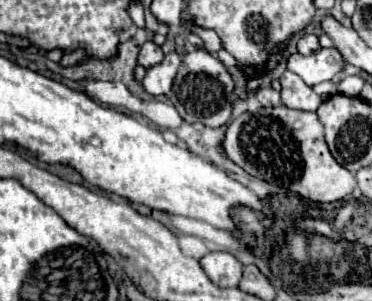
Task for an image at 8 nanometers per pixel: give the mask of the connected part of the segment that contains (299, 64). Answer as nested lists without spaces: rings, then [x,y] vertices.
[[[334,46],[320,48],[310,58],[300,54],[292,54],[288,58],[288,70],[298,74],[308,86],[314,86],[324,80],[332,80],[332,76],[336,76],[344,68],[344,64],[346,64],[344,56]]]

